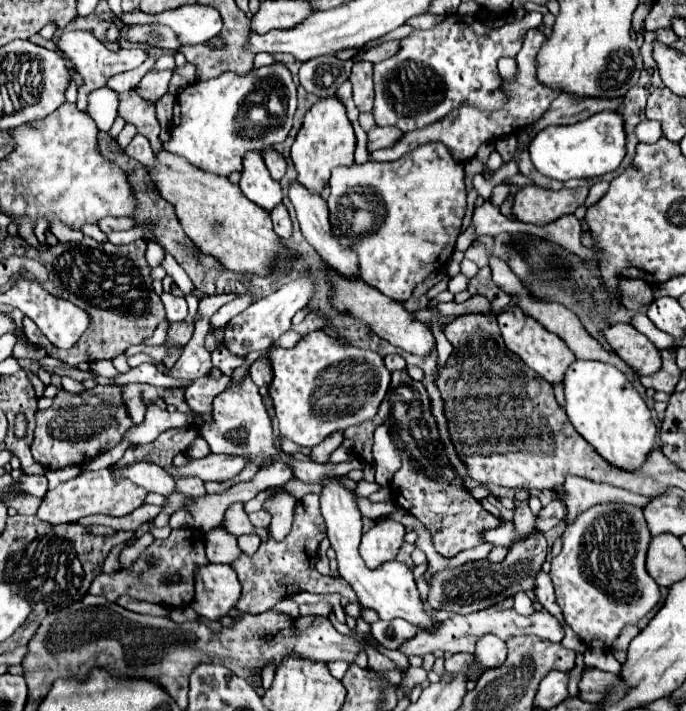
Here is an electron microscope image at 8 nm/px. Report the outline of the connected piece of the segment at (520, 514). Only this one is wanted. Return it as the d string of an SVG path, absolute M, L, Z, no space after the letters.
M526 501L516 505L516 513L514 513L514 527L516 527L516 535L518 535L518 539L520 539L520 537L524 537L526 533L530 533L530 531L534 531L534 529L536 529L536 517L534 517L534 513L530 511L530 507L528 507L528 503L526 503Z

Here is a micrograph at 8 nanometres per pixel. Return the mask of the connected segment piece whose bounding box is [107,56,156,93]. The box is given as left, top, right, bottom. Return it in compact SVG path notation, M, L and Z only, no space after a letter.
M149 56L142 66L112 76L108 80L107 86L119 93L135 89L140 80L153 68L155 62L156 58Z

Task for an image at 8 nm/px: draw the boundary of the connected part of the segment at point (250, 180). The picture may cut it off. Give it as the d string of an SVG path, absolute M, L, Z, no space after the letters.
M248 151L244 155L238 185L250 201L254 201L266 211L272 211L272 207L282 201L282 187L276 179L272 179L258 151Z

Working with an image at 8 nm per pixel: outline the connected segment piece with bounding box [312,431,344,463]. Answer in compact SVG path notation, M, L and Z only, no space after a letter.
M338 431L336 435L330 435L328 439L324 439L322 443L318 443L318 445L312 449L312 461L318 461L318 463L320 463L320 461L322 461L322 463L328 461L328 455L330 455L342 441L344 441L344 437L342 437L340 431Z

